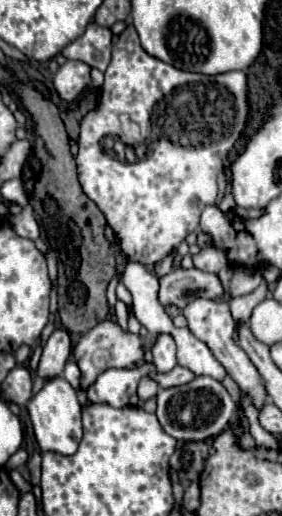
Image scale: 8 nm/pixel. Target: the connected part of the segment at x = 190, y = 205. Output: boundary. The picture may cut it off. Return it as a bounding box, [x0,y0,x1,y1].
[77,23,249,271]

